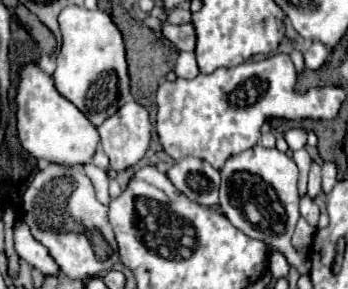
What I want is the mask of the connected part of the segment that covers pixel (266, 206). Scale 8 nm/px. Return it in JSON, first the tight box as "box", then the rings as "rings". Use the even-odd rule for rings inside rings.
{"box":[219,145,311,273],"rings":[[[255,145],[239,155],[231,155],[219,169],[221,189],[219,205],[229,221],[245,235],[265,241],[269,247],[279,249],[287,261],[299,273],[311,273],[311,261],[305,253],[299,253],[291,245],[291,235],[299,219],[299,195],[297,195],[297,165],[279,149],[267,149]]]}

